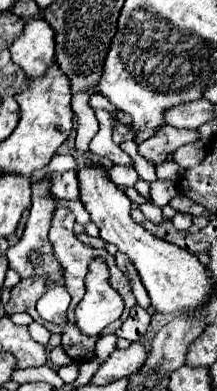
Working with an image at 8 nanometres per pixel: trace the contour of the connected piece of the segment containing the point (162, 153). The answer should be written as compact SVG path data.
M162 126L152 138L138 144L138 152L148 162L158 166L164 160L168 160L168 156L176 148L180 148L180 146L184 146L188 142L196 142L196 140L200 140L198 130L182 130L182 128L174 128L174 126Z

